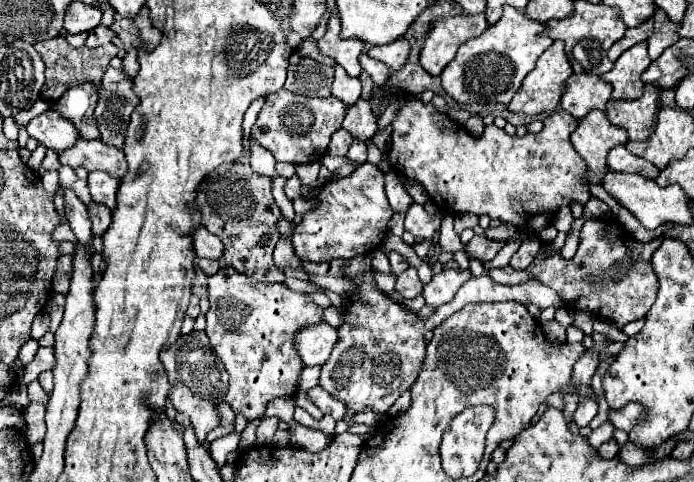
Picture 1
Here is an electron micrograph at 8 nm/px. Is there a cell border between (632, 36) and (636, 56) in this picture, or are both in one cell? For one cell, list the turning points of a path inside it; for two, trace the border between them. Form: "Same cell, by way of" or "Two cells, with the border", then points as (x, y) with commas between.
Two cells, with the border (614, 62), (617, 61), (617, 59), (625, 51), (627, 51), (627, 49), (634, 47), (637, 43), (642, 43), (643, 41), (647, 42)

